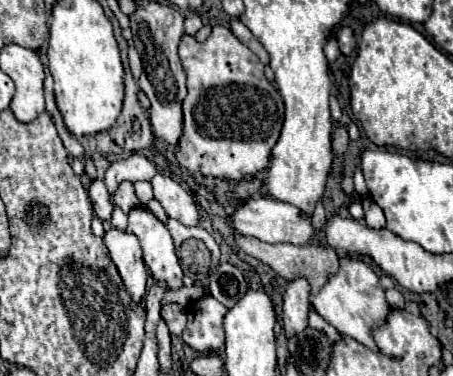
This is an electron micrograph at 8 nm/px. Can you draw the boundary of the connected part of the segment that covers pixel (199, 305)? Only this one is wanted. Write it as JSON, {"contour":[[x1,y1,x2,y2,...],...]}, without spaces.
{"contour":[[206,295,186,307,188,325,182,333,182,339,198,353,218,351,224,345,222,319,228,309,218,303,212,295]]}

